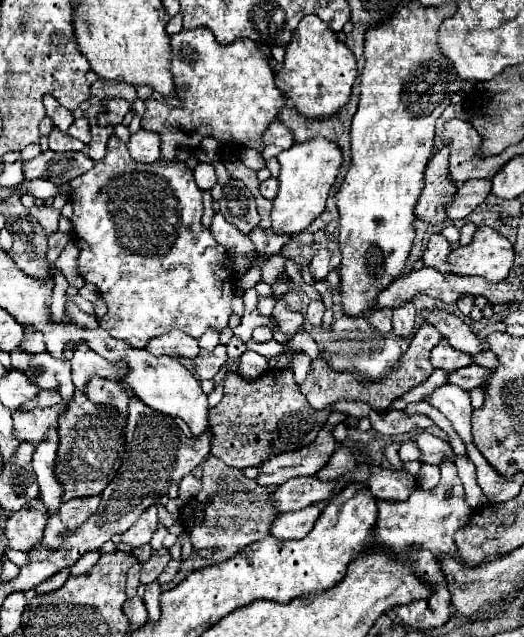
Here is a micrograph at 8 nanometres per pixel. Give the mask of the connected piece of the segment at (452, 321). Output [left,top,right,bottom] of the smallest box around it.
[426,311,484,355]

